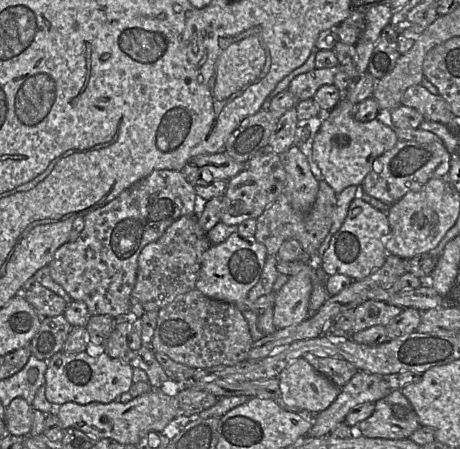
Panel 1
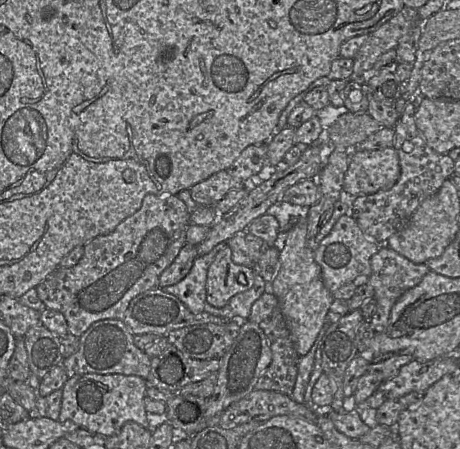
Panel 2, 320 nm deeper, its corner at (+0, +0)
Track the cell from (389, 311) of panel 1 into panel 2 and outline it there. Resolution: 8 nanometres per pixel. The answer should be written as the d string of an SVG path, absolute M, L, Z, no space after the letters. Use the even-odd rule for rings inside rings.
M386 245L381 246L372 257L371 269L367 281L374 288L376 310L369 321L375 332L380 333L386 329L395 303L405 292L418 285L430 270L427 264L414 263Z

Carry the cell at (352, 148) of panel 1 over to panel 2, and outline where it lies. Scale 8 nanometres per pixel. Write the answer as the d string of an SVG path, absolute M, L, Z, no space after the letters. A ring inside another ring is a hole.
M393 148L352 150L343 189L357 197L392 188L400 177L400 163Z

